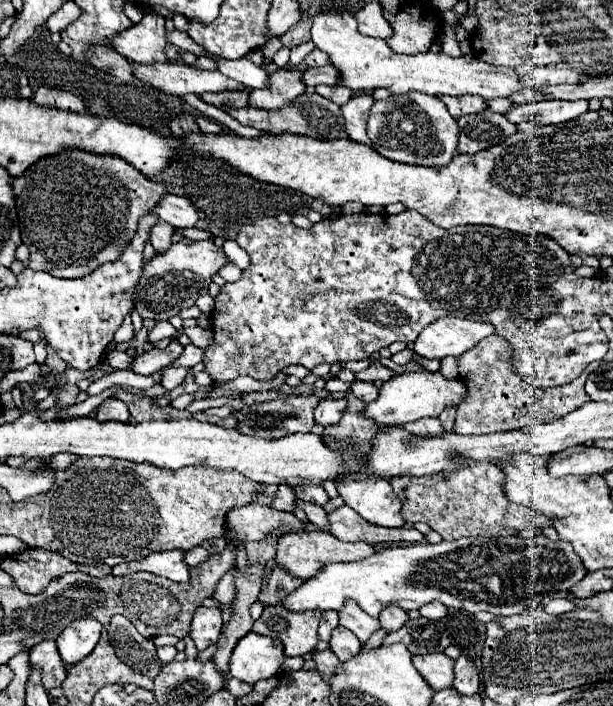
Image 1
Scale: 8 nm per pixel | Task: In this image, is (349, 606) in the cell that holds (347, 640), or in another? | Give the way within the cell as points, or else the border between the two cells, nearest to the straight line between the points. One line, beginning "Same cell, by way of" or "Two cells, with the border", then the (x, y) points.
Two cells, with the border (339, 624), (353, 631), (354, 635), (360, 640), (360, 643), (363, 644)

